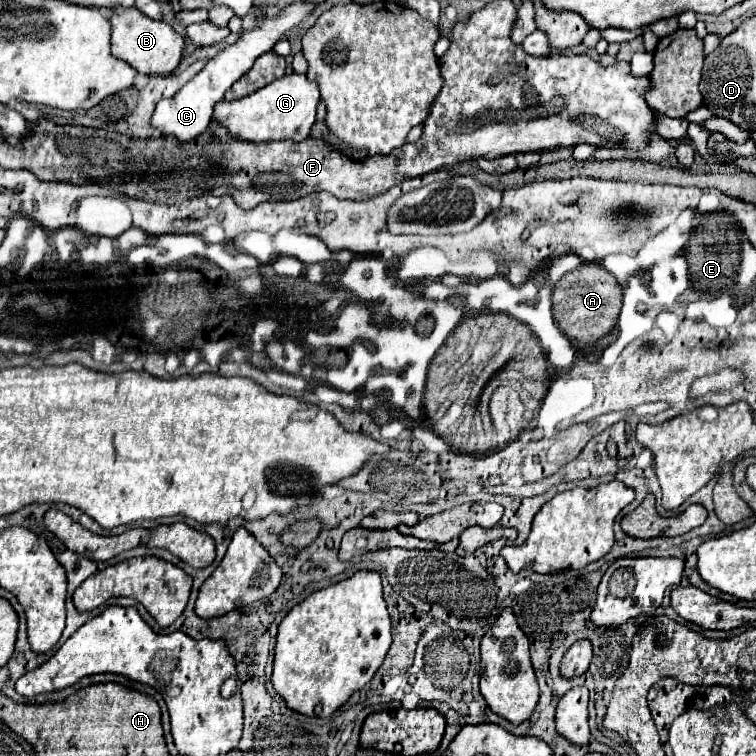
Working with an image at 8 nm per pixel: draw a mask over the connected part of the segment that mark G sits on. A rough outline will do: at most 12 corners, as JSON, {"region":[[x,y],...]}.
{"region":[[285,74],[219,102],[213,120],[247,142],[309,138],[319,86]]}

